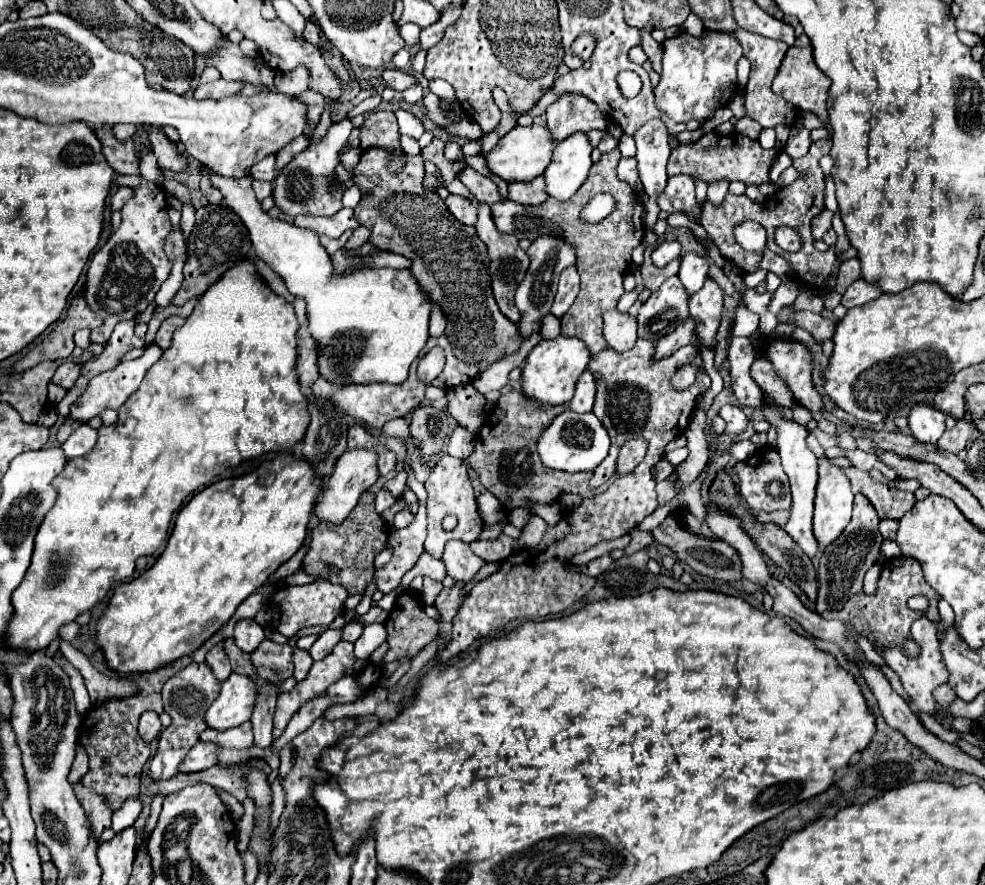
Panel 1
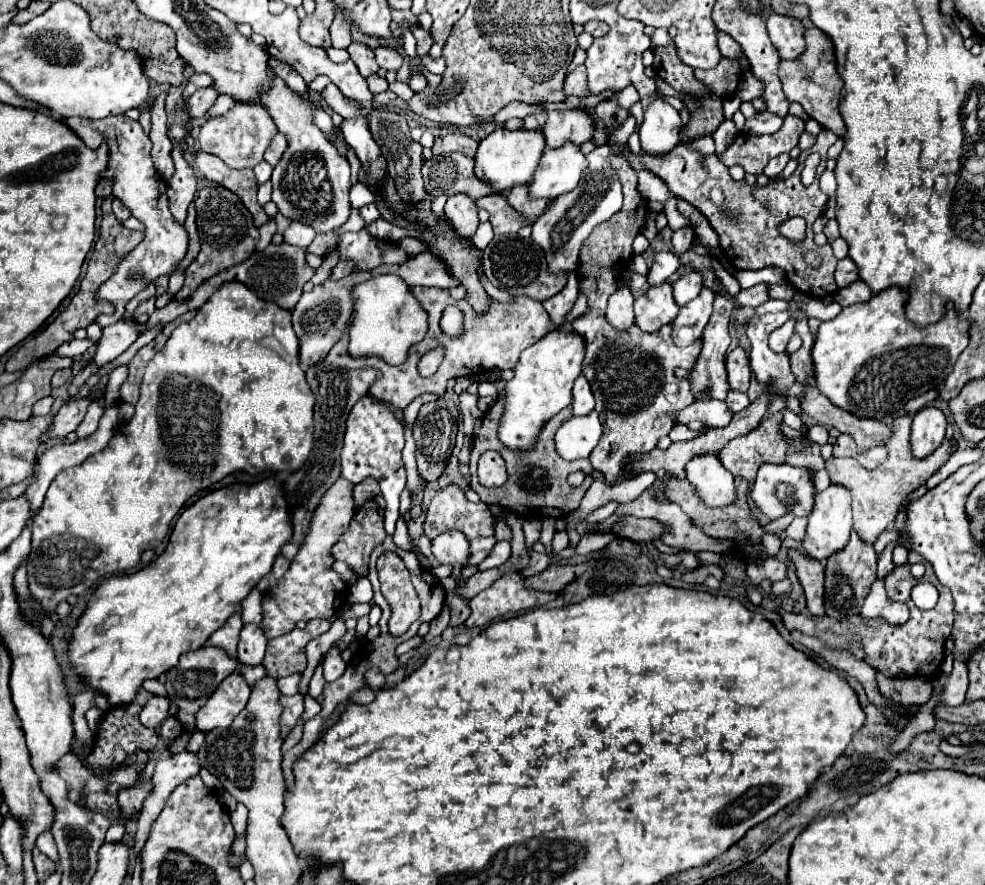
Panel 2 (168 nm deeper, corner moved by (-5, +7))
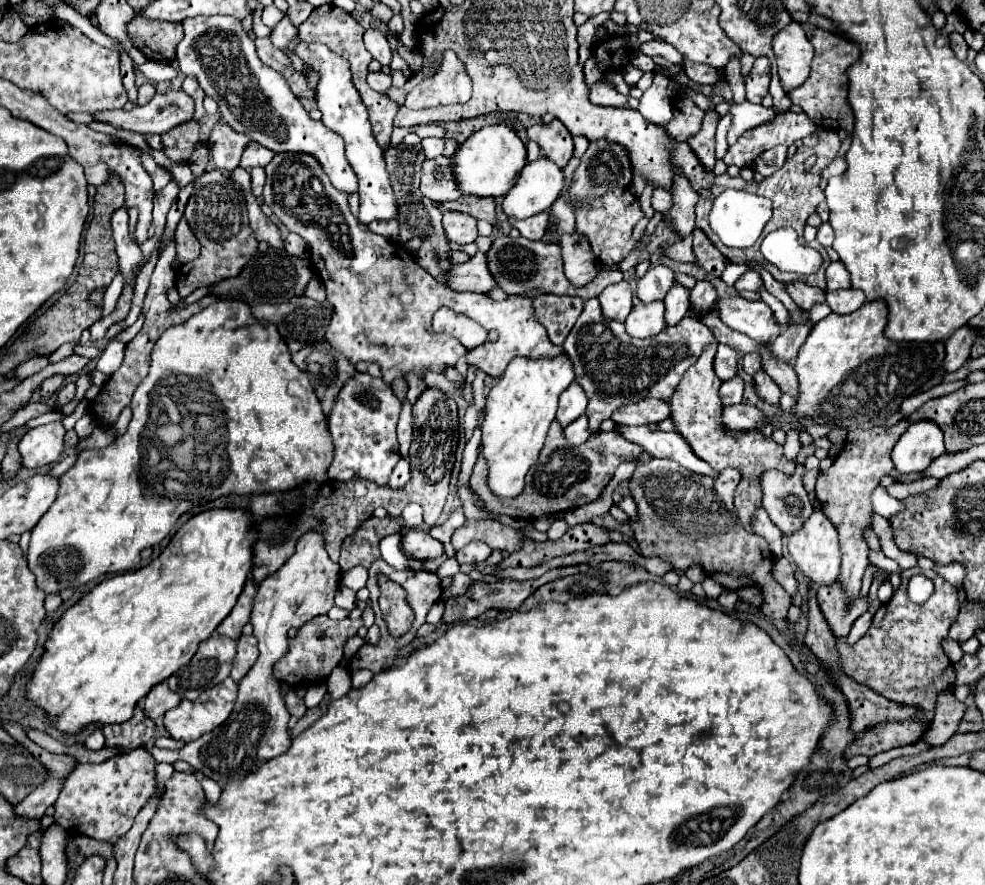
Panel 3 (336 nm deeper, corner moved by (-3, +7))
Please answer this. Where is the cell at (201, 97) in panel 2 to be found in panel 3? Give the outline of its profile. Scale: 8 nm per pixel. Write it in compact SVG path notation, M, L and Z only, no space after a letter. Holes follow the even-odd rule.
M184 91L156 93L144 107L138 105L132 111L98 111L92 117L94 121L108 123L116 129L136 133L166 133L166 129L194 117L194 99Z

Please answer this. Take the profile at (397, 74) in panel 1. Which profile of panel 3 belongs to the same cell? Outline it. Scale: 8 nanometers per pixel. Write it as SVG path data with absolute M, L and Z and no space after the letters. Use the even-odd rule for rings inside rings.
M366 29L364 43L366 43L366 49L372 53L374 59L378 59L382 65L390 65L392 51L390 51L390 45L388 45L388 41L386 41L386 37L384 37L382 31L378 31L378 29Z

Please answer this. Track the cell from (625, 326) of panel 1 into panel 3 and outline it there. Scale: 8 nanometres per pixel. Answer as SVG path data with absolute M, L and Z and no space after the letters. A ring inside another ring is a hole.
M628 281L608 285L598 295L598 301L602 305L602 313L606 319L624 321L632 309L632 291L630 291Z

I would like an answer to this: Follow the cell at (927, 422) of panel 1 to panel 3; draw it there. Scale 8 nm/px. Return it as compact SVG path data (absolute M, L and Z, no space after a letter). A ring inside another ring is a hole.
M920 421L906 429L892 449L892 461L898 473L920 473L936 457L944 455L942 431L930 423Z

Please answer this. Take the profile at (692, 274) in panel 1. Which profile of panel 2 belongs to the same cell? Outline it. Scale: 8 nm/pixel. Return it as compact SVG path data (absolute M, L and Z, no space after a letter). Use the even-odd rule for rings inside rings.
M690 271L690 273L682 275L678 281L674 281L676 303L680 307L686 305L688 301L692 301L700 293L702 287L704 287L704 279L702 279L702 273L700 271Z

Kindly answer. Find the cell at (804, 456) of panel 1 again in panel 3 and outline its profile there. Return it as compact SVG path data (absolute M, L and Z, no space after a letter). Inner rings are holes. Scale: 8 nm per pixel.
M738 295L724 297L716 303L720 311L720 319L754 341L770 341L774 335L780 335L780 325L774 319L770 309L760 309L760 301L748 301Z

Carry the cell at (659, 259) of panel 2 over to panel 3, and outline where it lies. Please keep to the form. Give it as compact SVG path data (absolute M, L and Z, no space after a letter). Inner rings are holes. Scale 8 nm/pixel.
M654 265L646 271L646 275L638 281L636 297L642 303L662 301L668 289L674 285L674 273L666 265Z

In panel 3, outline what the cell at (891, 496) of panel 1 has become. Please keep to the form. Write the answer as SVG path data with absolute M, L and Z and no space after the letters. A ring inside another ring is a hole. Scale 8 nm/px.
M903 419L894 427L872 427L872 429L854 429L848 433L848 439L840 451L840 455L834 459L832 467L828 471L820 471L818 483L816 483L816 495L822 503L822 511L832 521L832 525L838 531L840 537L840 551L842 551L842 565L838 573L838 583L842 585L846 599L854 601L858 599L860 585L864 571L868 567L868 545L864 541L864 529L870 527L870 495L878 487L880 477L890 475L894 471L894 463L890 461L892 447L909 427L908 421Z

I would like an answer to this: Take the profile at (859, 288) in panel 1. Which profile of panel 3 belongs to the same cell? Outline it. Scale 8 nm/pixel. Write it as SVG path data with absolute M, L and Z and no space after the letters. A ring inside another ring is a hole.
M838 289L834 293L826 293L826 303L830 305L832 313L852 313L866 303L866 297L858 289Z

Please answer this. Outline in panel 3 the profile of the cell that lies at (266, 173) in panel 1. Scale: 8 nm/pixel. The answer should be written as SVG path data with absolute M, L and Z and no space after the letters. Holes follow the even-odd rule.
M254 167L250 171L250 177L252 177L252 193L254 193L254 197L260 197L262 195L262 187L264 187L264 169L262 167Z

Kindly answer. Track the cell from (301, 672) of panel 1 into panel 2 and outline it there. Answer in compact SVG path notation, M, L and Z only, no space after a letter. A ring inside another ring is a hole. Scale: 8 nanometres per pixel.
M306 695L304 697L304 713L302 713L302 717L300 717L300 721L308 721L308 719L312 719L312 717L316 717L318 713L320 713L320 703L314 699L314 697L310 697L310 695Z

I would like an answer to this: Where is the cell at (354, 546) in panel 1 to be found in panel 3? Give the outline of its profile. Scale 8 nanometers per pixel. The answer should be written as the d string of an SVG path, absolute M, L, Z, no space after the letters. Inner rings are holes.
M370 517L358 527L356 533L346 537L346 541L342 543L340 567L344 571L350 571L356 565L368 569L380 557L380 549L378 549L380 539L392 533L400 533L402 527L404 527L402 521L394 517L384 517L384 519Z

